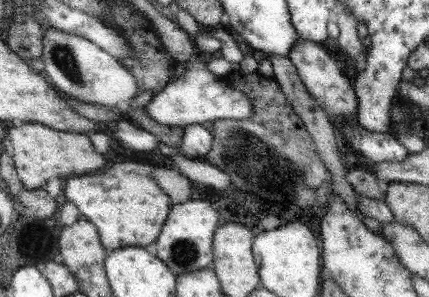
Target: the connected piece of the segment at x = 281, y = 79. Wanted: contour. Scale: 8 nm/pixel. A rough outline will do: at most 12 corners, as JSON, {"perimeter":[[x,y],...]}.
{"perimeter":[[267,54],[281,93],[304,122],[348,209],[358,203],[339,160],[333,123],[289,58]]}

